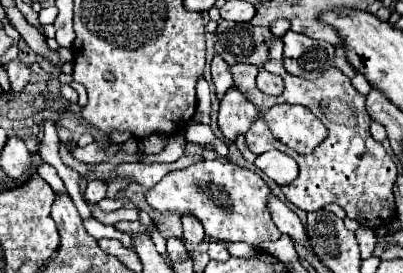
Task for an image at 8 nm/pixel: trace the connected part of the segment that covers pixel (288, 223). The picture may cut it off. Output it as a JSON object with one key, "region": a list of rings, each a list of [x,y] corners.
{"region":[[[275,193],[269,195],[269,199],[267,199],[267,209],[269,209],[271,219],[275,221],[275,225],[279,227],[281,233],[289,235],[293,241],[301,241],[301,243],[309,249],[307,235],[305,235],[305,229],[303,229],[299,217],[297,217],[283,201],[279,201],[279,197],[277,197]]]}

